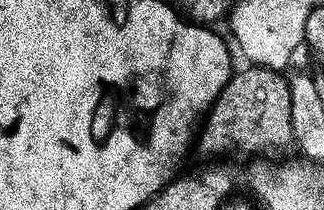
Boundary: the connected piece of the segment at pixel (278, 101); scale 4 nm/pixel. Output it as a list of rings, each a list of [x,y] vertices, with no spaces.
[[[250,64],[245,68],[239,74],[231,73],[228,84],[205,115],[196,146],[206,154],[262,156],[265,150],[278,150],[293,143],[292,98],[288,96],[287,79],[268,66]]]

